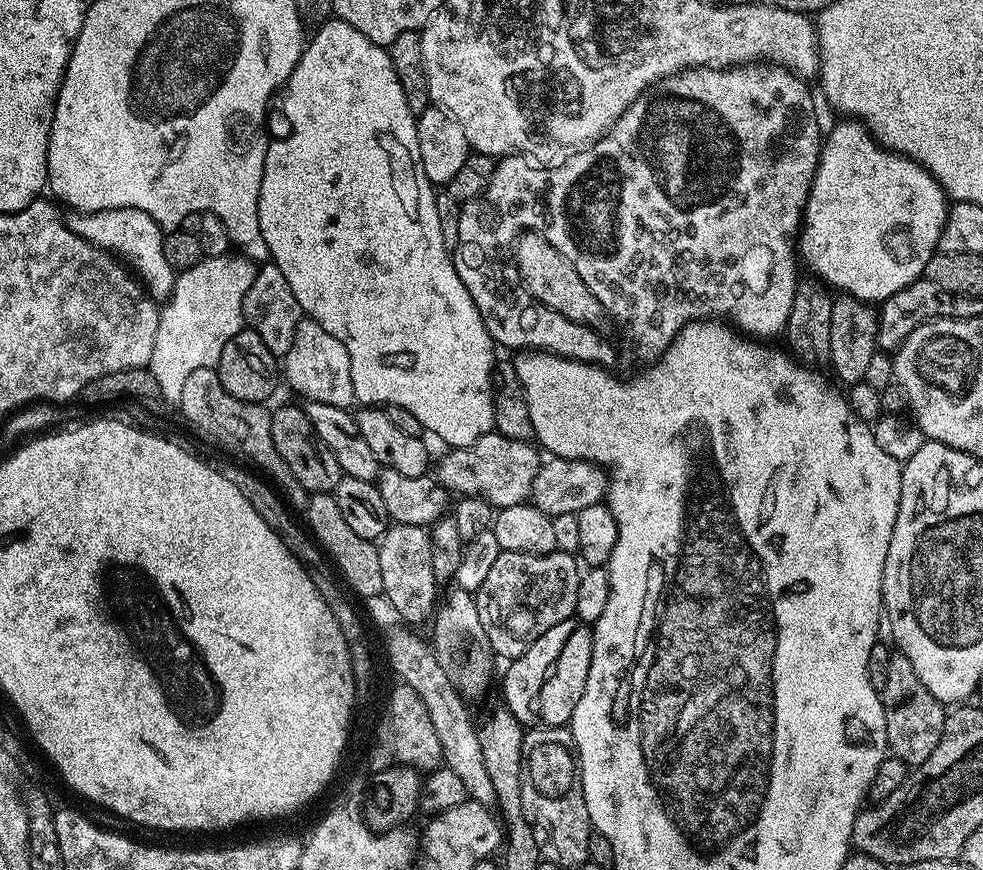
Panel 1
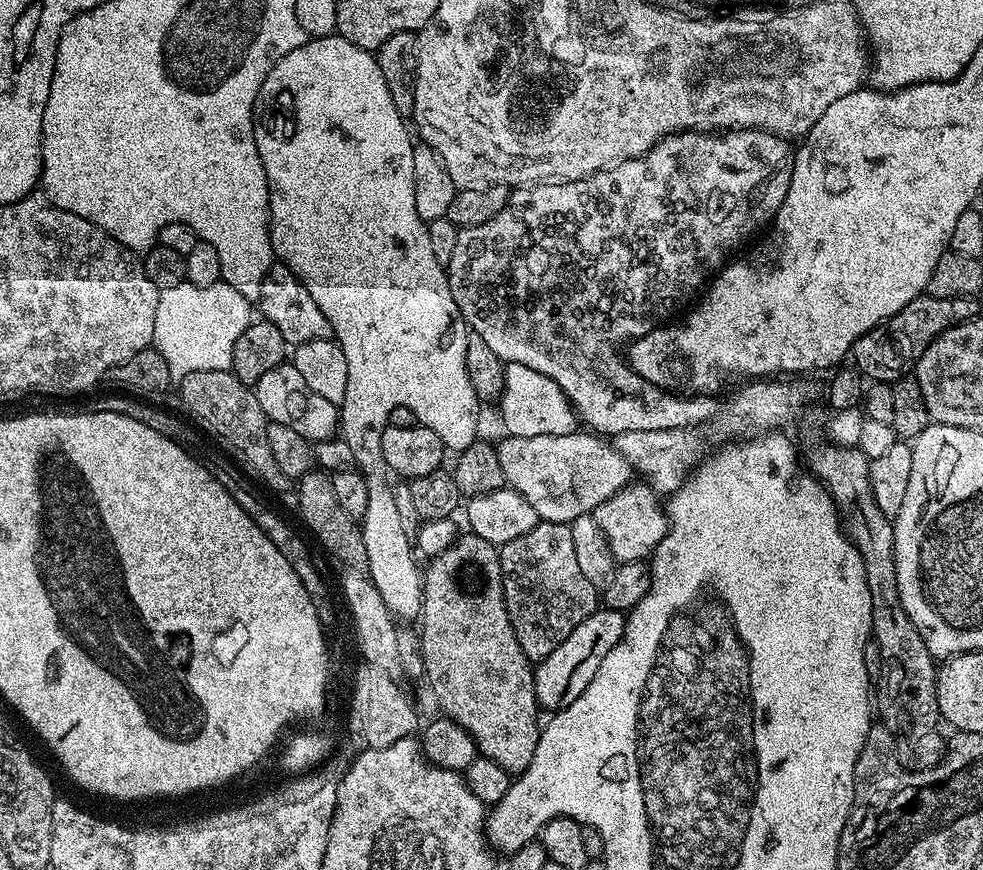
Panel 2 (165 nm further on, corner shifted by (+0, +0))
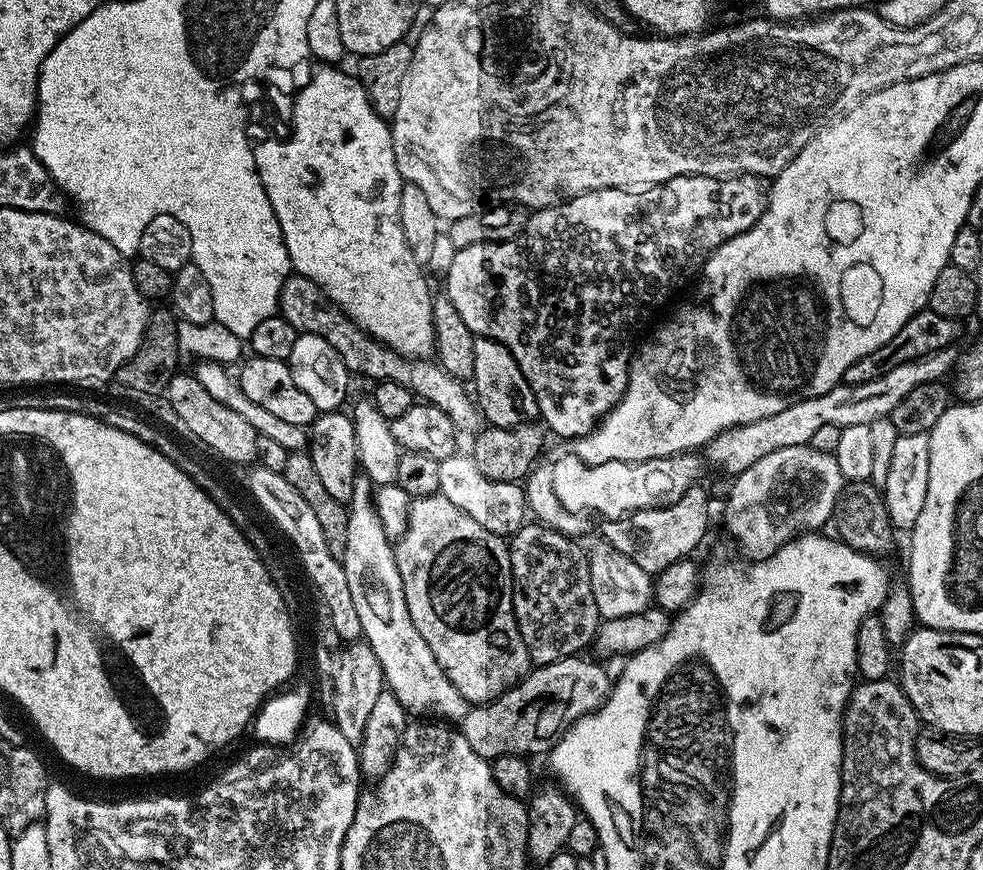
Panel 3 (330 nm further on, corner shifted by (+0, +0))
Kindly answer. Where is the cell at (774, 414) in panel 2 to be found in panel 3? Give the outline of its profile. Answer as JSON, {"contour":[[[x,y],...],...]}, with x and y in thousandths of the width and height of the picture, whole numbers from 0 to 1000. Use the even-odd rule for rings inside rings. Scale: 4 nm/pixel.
{"contour":[[[972,399],[955,400],[953,405],[947,405],[933,414],[924,414],[920,418],[902,423],[899,431],[885,439],[876,441],[856,439],[840,453],[823,460],[814,460],[800,471],[791,471],[791,476],[783,476],[783,480],[773,480],[771,485],[763,485],[750,492],[738,492],[734,499],[730,499],[719,510],[719,532],[723,537],[725,533],[728,538],[738,538],[742,543],[742,548],[748,549],[755,540],[767,536],[771,526],[787,522],[787,517],[800,517],[800,513],[825,508],[835,490],[860,492],[887,487],[893,480],[906,478],[909,467],[914,467],[914,462],[918,462],[918,457],[922,457],[922,453],[926,453],[930,444],[938,444],[938,439],[959,438],[972,424],[974,408]]]}

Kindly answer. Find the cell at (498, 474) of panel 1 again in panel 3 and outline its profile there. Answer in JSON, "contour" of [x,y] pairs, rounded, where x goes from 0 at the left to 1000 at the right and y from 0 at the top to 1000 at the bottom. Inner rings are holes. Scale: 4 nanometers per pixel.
{"contour":[[[707,518],[691,520],[688,524],[665,526],[653,531],[612,531],[597,533],[581,522],[575,522],[566,534],[561,534],[562,557],[566,575],[581,589],[607,589],[610,595],[637,593],[640,589],[658,584],[677,584],[698,563],[709,560],[716,547],[718,529]]]}

